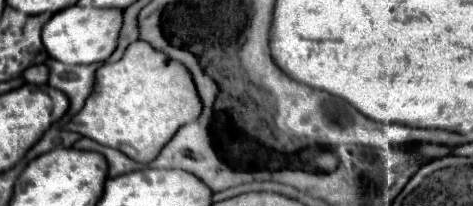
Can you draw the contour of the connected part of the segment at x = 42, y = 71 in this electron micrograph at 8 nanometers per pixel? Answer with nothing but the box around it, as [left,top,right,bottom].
[24,64,50,84]

